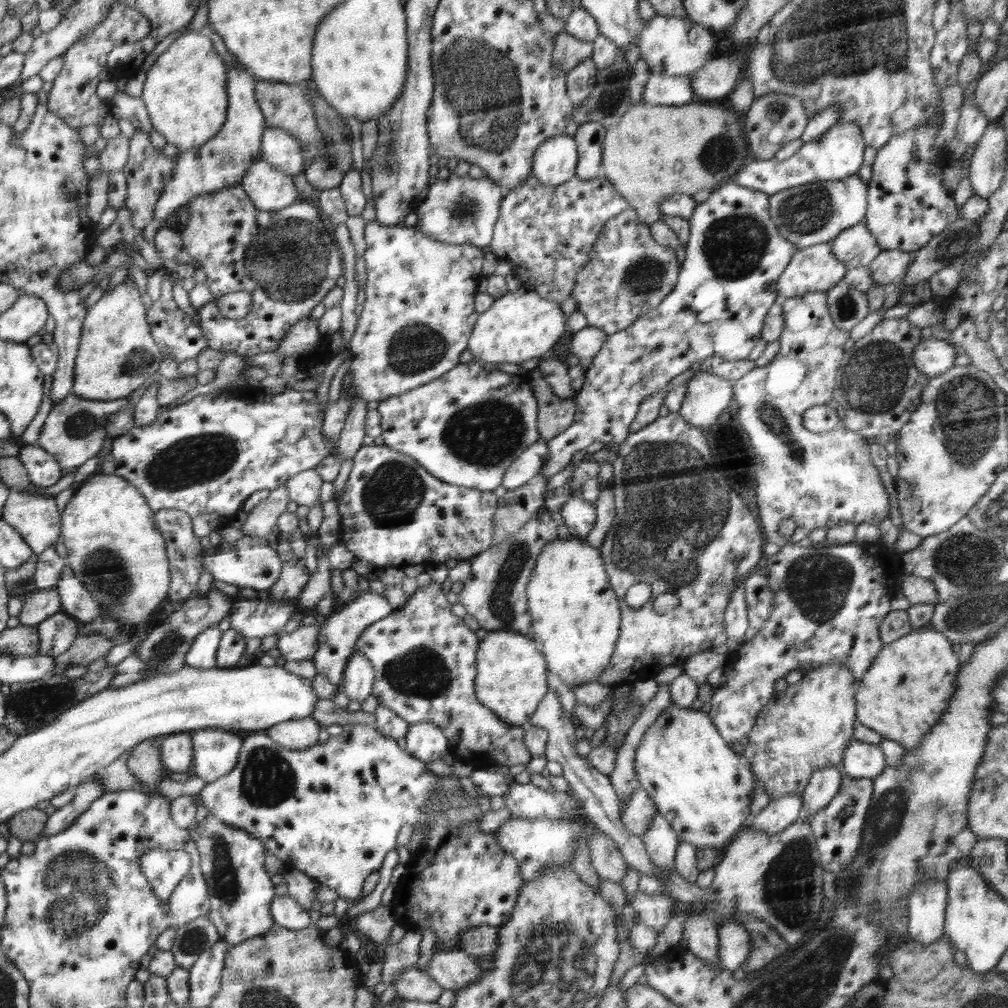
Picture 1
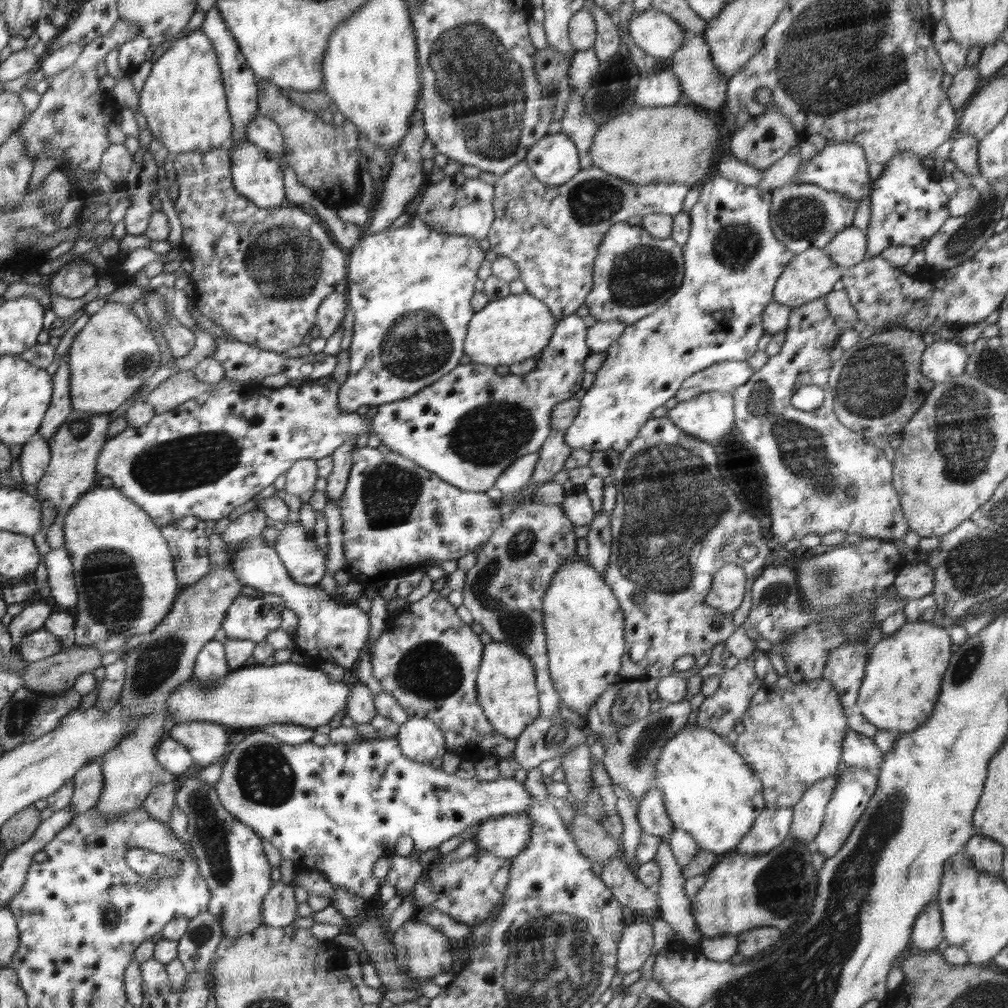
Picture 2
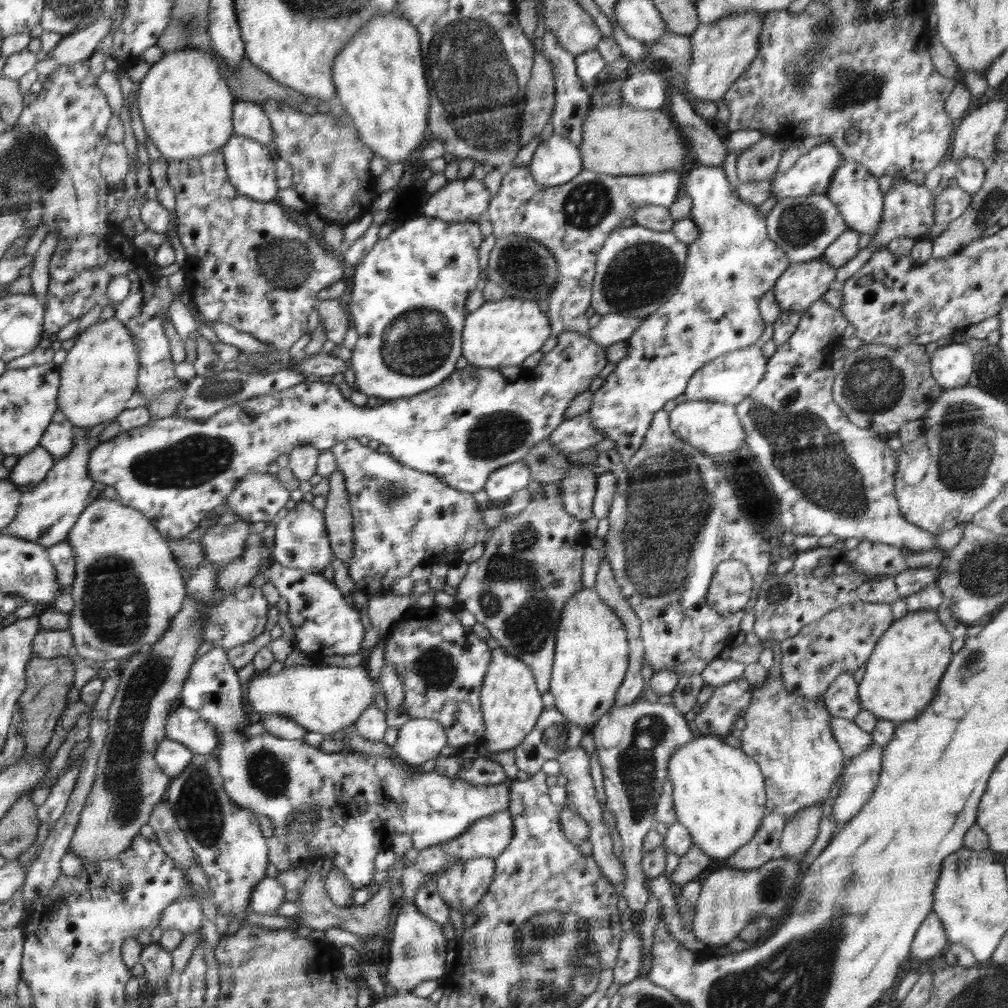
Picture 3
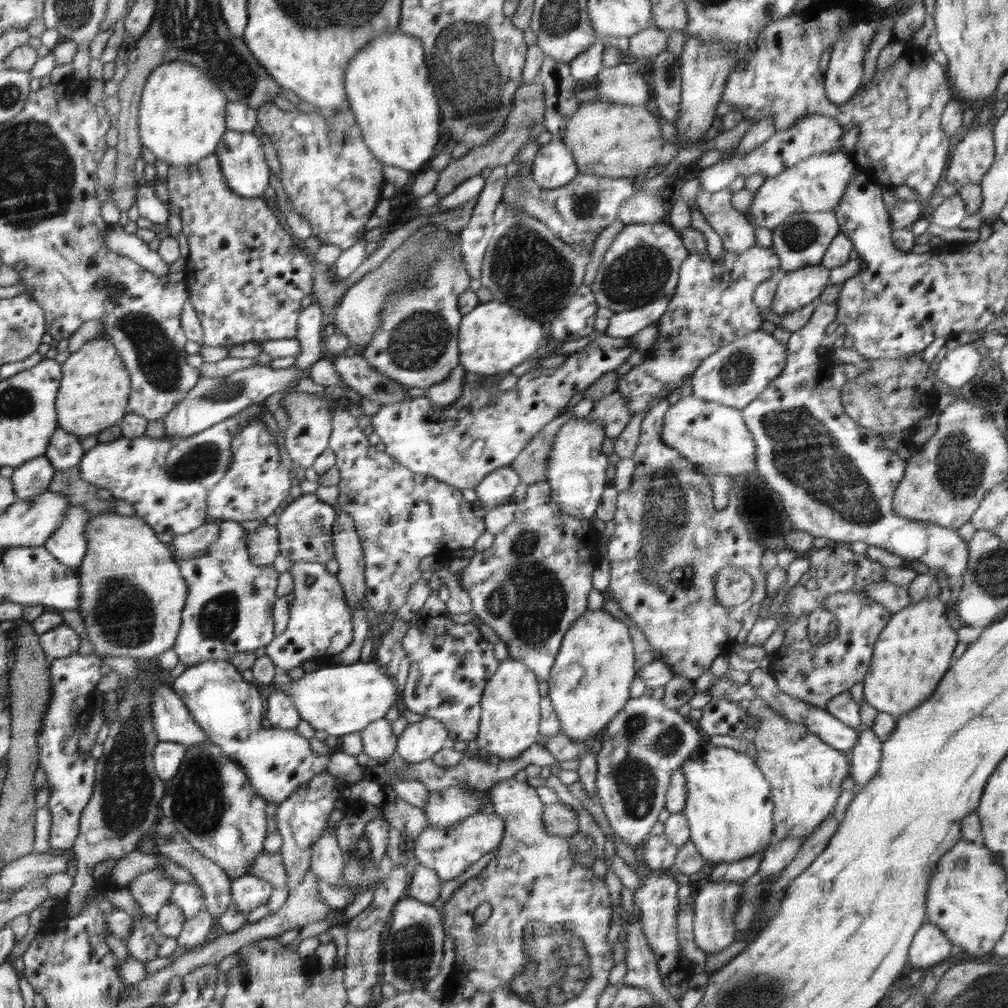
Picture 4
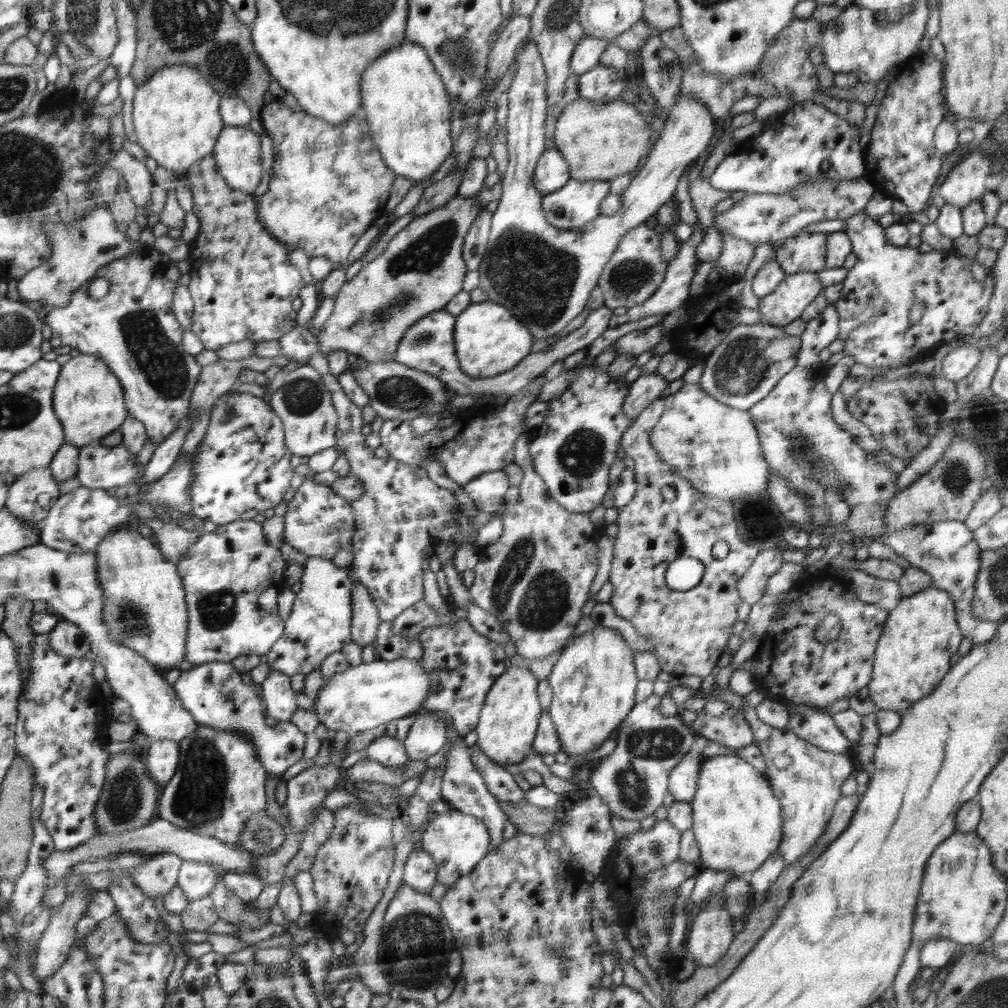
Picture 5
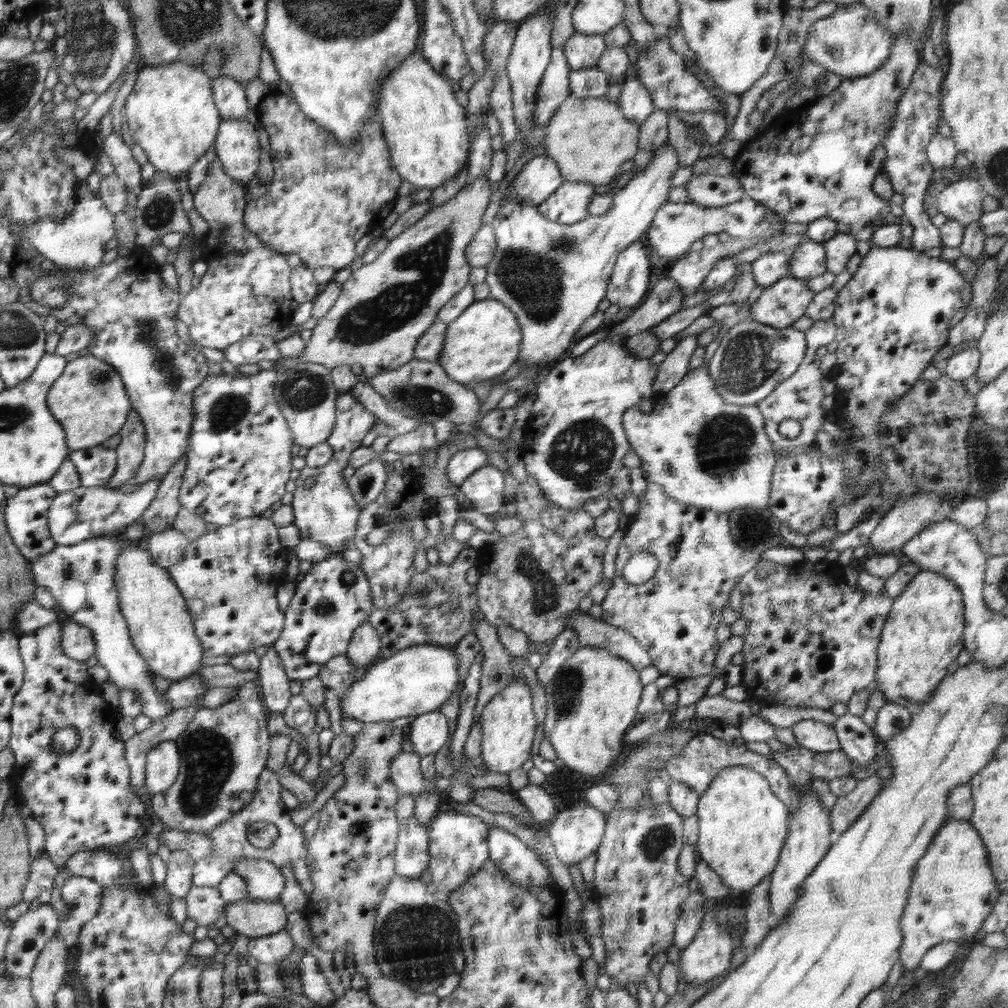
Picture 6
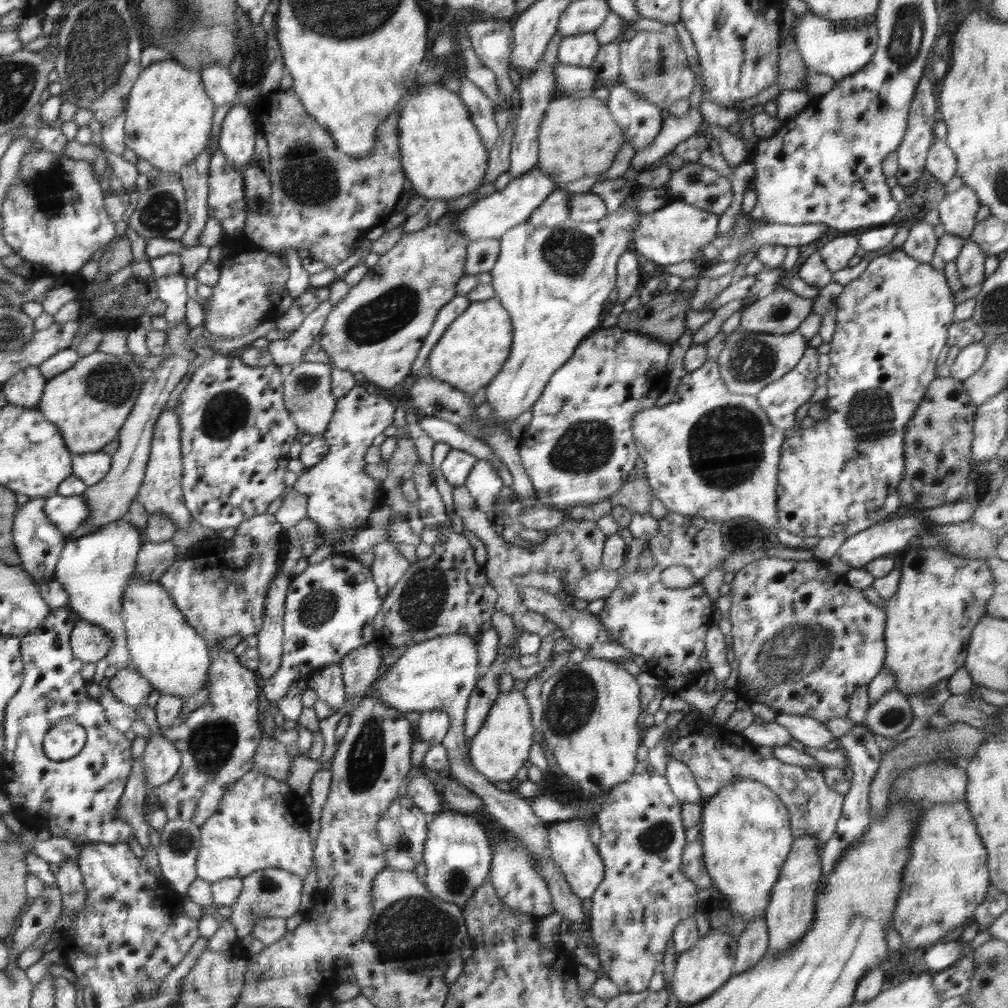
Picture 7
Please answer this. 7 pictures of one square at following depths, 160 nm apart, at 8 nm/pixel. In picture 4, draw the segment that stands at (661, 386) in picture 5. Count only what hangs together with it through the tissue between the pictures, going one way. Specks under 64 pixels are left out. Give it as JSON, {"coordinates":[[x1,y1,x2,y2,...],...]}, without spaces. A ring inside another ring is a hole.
{"coordinates":[[615,390,609,396,597,402,591,412,585,417,587,420,599,420,603,424,605,438,617,438,632,418,622,393]]}

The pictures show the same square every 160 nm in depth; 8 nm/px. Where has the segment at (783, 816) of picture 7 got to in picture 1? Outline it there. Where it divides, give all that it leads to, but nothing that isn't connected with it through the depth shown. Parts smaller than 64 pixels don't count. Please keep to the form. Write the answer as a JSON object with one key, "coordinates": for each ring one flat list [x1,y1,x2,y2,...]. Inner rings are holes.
{"coordinates":[[671,703,660,716,650,724,642,742,636,748,635,773,639,786,654,801,657,812,664,815,679,842,689,842,699,849,720,848,732,842,750,821,750,803,753,796,755,777,746,754,736,754,714,726,709,713,700,708,688,709]]}

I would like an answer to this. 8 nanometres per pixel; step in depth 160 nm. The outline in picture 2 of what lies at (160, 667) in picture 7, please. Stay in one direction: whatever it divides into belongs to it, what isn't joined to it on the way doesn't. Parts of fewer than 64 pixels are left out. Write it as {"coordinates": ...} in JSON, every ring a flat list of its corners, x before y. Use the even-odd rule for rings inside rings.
{"coordinates":[[102,486,90,489,80,500,73,504,72,510,65,516,65,546,64,548,69,552,73,564,73,577,75,580,75,587,77,588,78,603,76,608,72,611,74,620,76,621,76,628,70,638,70,643,76,646,97,648,103,654,107,652,116,652,116,650,125,650,125,645,134,636,146,636,155,631,161,624,162,620,169,615,168,610,173,610,174,600,178,596,178,583,176,575,176,565,172,562,172,555,166,539,161,533,160,526,154,524,149,516,138,503,130,500,120,489,112,486,105,488]]}

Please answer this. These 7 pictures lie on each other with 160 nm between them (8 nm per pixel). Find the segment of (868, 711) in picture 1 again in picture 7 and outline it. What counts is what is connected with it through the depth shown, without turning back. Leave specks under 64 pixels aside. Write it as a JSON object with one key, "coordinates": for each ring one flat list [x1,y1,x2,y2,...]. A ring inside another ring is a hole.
{"coordinates":[[944,549,912,550,902,560,901,579,894,597,885,600,885,645,883,667,890,669,896,684,894,688,910,696,922,694,932,684,952,677,958,668,965,668,972,630,988,614,988,600,994,594,993,576,986,558,962,557]]}

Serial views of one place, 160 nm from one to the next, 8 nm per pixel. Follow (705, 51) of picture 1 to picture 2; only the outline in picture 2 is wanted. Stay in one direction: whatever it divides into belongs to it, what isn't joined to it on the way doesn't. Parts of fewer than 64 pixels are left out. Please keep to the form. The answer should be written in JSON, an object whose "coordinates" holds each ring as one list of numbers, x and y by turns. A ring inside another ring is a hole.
{"coordinates":[[650,7,633,13,629,20,629,35,646,54,664,58,668,63,690,34,670,15]]}

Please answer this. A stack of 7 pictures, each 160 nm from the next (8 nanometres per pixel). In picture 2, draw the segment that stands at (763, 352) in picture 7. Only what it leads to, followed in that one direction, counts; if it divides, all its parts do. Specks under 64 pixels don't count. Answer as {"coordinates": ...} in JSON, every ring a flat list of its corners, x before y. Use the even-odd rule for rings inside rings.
{"coordinates":[[726,360,712,364,689,376,676,391,674,398,679,402,692,400,700,394,718,391,733,395,754,374,747,361]]}

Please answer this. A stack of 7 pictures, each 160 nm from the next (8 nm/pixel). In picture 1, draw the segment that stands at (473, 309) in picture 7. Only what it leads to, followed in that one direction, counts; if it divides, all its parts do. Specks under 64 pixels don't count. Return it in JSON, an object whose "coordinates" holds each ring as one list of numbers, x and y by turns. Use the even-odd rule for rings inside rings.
{"coordinates":[[520,288,497,298,486,312,478,315,467,349,480,362,520,364,524,360,542,357,563,335,567,318,562,304,542,298,539,293]]}

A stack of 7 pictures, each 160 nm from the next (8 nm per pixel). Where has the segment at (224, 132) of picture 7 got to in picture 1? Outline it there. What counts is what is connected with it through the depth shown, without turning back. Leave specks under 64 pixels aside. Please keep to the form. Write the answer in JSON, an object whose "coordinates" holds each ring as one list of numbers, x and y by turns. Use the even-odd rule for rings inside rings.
{"coordinates":[[262,155,254,161,239,184,258,209,278,211,296,200,296,188,290,176,266,163]]}

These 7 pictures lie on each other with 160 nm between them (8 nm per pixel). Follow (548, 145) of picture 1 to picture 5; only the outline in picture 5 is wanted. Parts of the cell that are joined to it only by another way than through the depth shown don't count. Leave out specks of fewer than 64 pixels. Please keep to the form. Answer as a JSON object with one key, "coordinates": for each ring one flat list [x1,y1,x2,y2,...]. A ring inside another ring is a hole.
{"coordinates":[[556,148,546,150,540,156,534,171,534,188,546,196,563,188,570,180,569,165,562,154]]}

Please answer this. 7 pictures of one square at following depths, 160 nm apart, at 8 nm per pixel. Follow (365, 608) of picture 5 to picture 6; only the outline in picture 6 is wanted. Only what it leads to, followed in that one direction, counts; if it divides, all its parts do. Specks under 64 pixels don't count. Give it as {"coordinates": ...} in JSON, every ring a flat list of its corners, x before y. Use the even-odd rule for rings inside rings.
{"coordinates":[[366,620,366,622,354,632,345,654,355,669,364,666,368,668,372,666,372,661,378,656,380,649,380,638,378,638,378,634,376,634,376,630,374,630,370,621]]}

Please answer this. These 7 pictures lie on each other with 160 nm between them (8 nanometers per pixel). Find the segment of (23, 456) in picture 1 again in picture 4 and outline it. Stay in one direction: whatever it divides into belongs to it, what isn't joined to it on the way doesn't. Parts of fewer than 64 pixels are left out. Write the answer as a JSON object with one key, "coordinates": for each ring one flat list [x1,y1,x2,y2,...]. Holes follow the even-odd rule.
{"coordinates":[[45,454,17,466,11,476,17,499,30,500,48,491,55,470]]}

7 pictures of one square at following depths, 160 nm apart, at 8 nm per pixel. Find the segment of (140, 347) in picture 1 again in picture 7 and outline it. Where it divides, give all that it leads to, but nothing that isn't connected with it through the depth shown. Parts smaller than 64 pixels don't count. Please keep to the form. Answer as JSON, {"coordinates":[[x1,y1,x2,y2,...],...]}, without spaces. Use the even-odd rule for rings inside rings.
{"coordinates":[[96,350,83,356,68,371,47,380,37,407,60,429,71,453,98,452,120,434,143,386,144,375,138,363,128,356]]}

